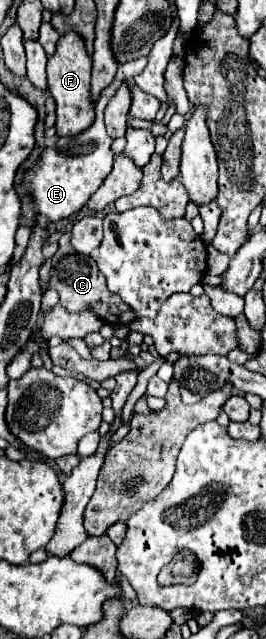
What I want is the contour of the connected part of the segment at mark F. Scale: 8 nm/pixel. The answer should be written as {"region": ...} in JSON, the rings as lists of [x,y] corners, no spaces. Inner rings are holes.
{"region":[[[67,32],[59,38],[57,52],[49,58],[47,64],[47,80],[49,92],[57,104],[57,134],[69,138],[85,132],[95,122],[95,102],[91,96],[91,58],[87,56],[81,36],[77,36],[75,32]]]}

